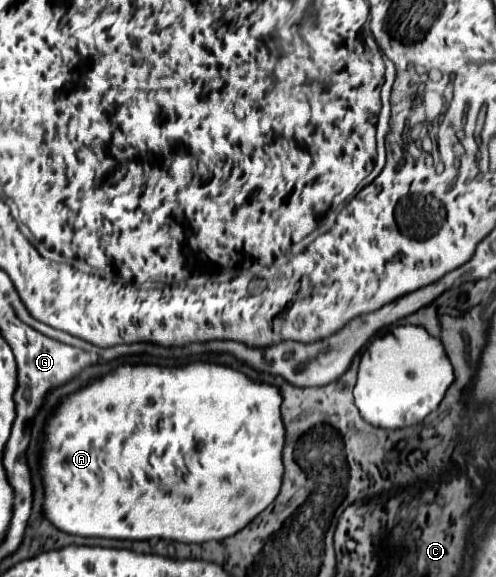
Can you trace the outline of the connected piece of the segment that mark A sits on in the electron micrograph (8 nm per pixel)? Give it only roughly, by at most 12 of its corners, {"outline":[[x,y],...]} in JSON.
{"outline":[[120,364],[38,458],[58,530],[230,538],[280,494],[276,386]]}

